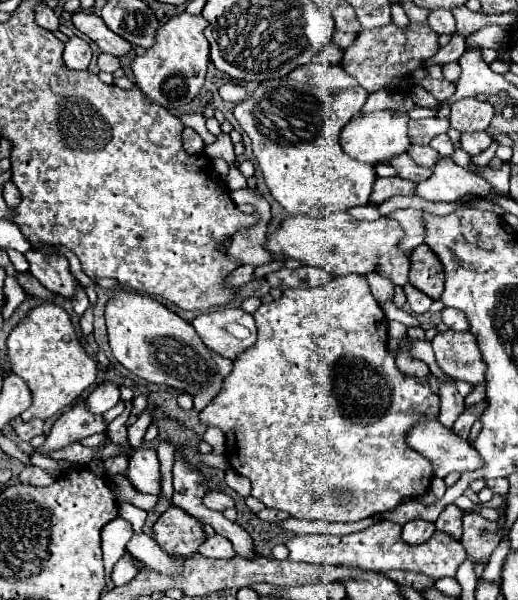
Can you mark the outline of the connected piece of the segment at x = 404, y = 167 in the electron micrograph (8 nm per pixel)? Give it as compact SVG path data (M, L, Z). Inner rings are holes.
M400 153L400 155L394 155L392 159L386 159L384 165L390 165L390 167L396 167L396 173L404 179L410 179L414 183L418 181L424 181L432 175L432 171L424 171L422 167L418 167L416 163L412 163L412 157L408 153Z

